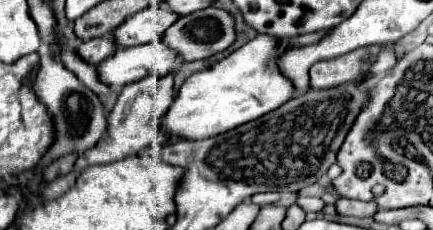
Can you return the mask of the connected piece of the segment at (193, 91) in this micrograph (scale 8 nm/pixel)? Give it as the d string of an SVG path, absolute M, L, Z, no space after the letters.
M254 37L252 41L248 41L246 45L242 45L240 49L236 49L234 53L230 53L228 57L224 57L222 61L214 63L212 67L192 73L182 87L176 93L174 103L170 105L170 109L166 111L166 115L162 117L162 127L164 131L174 137L174 139L190 139L190 141L198 141L198 139L208 139L214 135L220 135L224 131L236 129L252 119L258 119L260 115L274 111L276 107L280 107L282 103L288 101L288 97L294 95L294 87L292 83L280 75L274 67L268 67L268 61L272 57L276 57L276 53L280 51L278 41L272 37Z

